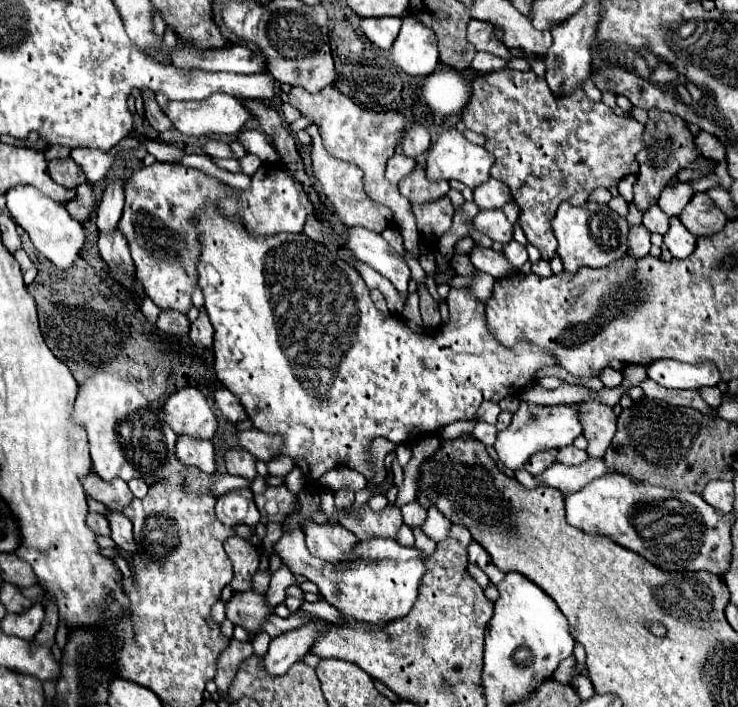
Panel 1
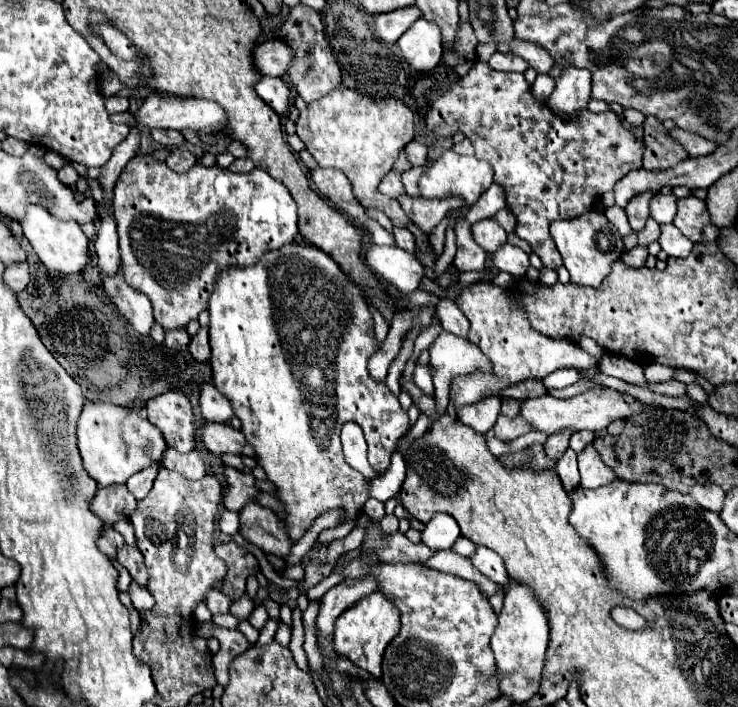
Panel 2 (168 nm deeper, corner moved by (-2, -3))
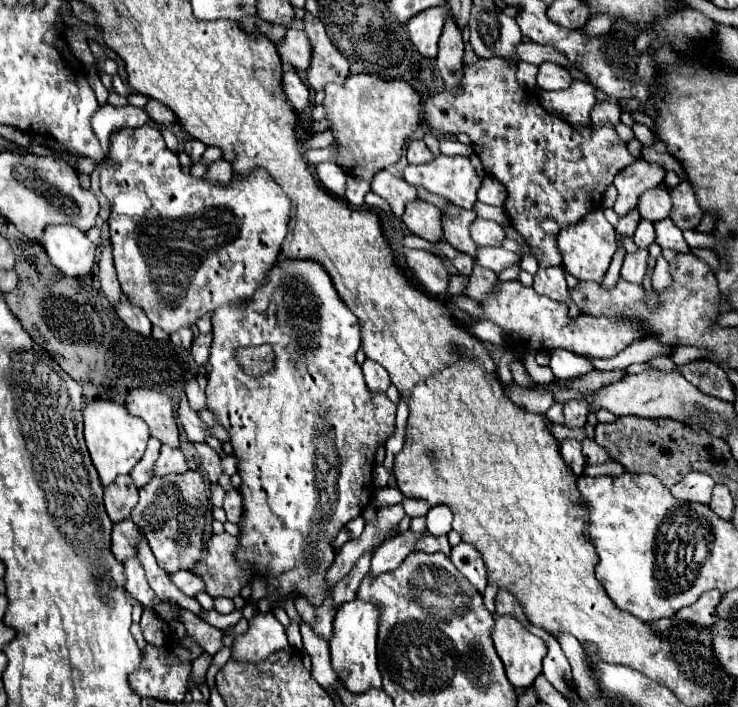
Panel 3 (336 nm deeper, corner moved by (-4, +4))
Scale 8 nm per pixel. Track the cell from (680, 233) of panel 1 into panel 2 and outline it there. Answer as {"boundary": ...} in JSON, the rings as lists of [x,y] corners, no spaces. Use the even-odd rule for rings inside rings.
{"boundary":[[[673,224],[661,226],[659,244],[667,252],[667,256],[677,256],[677,258],[687,258],[693,248],[693,242],[689,238],[685,238],[679,230],[675,230]]]}

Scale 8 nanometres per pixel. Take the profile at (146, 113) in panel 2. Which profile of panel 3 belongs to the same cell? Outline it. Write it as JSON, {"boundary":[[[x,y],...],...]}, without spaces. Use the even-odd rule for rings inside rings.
{"boundary":[[[107,103],[105,107],[99,107],[99,111],[97,111],[97,115],[93,115],[91,123],[93,123],[93,131],[101,139],[101,145],[107,147],[107,139],[113,131],[125,129],[125,127],[141,127],[147,121],[149,121],[149,115],[141,107],[133,107],[133,105],[113,107]]]}

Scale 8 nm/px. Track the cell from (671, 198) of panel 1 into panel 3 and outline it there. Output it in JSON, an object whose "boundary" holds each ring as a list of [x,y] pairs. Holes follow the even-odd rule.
{"boundary":[[[653,189],[653,191],[645,191],[645,195],[641,195],[639,203],[639,213],[643,219],[649,219],[649,221],[661,221],[665,217],[669,217],[671,213],[671,195],[667,189]]]}

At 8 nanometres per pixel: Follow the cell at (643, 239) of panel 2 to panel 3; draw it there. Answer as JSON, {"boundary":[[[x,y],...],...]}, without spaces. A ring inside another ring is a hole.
{"boundary":[[[643,219],[643,221],[639,223],[639,227],[637,227],[633,239],[635,239],[635,245],[637,245],[639,249],[647,249],[647,247],[655,241],[655,229],[653,229],[653,223],[647,221],[647,219]]]}

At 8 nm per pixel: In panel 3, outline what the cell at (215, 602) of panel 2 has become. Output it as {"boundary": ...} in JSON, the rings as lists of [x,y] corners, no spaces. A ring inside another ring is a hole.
{"boundary":[[[177,571],[177,575],[171,575],[171,581],[189,597],[195,597],[197,593],[205,591],[203,579],[191,571]]]}

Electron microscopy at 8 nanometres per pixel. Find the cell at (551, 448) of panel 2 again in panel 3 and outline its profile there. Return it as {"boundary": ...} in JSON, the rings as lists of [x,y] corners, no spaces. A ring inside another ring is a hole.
{"boundary":[[[571,399],[563,403],[565,407],[565,427],[569,429],[579,429],[587,423],[587,413],[589,413],[589,403],[585,403],[585,399]]]}

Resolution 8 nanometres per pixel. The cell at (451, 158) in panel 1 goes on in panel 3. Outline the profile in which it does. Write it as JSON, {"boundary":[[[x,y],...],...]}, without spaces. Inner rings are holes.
{"boundary":[[[439,155],[437,159],[433,159],[431,163],[423,163],[423,165],[407,165],[403,171],[403,179],[411,185],[421,185],[431,193],[437,193],[445,199],[449,199],[453,205],[465,207],[465,209],[473,209],[473,205],[477,203],[477,191],[481,187],[481,177],[477,175],[475,167],[471,165],[469,157],[447,157],[447,155]]]}

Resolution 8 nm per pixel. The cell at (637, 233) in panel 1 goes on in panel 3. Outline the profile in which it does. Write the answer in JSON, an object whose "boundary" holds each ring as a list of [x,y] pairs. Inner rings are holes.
{"boundary":[[[637,249],[635,253],[629,253],[621,267],[621,277],[631,283],[641,283],[647,271],[647,257],[649,257],[647,249]]]}

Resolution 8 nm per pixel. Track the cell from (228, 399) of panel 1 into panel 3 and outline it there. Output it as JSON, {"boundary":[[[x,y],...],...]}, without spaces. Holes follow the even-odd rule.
{"boundary":[[[199,375],[199,377],[191,379],[191,381],[187,383],[187,387],[185,387],[185,391],[187,391],[187,399],[189,399],[189,405],[191,405],[195,411],[207,409],[205,387],[207,387],[207,379],[205,379],[205,375]]]}

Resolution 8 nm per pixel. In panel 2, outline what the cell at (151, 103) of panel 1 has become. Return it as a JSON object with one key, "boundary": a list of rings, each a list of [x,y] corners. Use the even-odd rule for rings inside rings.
{"boundary":[[[152,129],[152,138],[164,146],[182,146],[185,142],[183,135],[176,130]]]}

